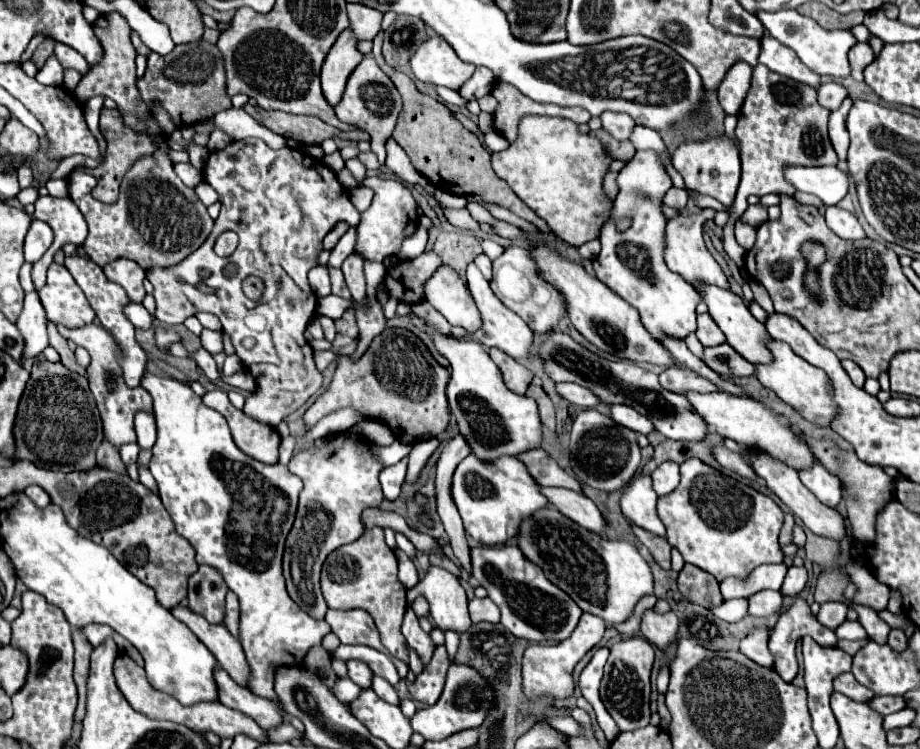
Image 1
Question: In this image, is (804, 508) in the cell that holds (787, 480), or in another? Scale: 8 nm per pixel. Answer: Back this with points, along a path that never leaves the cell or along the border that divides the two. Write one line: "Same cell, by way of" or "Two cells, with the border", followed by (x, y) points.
Same cell, by way of (794, 494)

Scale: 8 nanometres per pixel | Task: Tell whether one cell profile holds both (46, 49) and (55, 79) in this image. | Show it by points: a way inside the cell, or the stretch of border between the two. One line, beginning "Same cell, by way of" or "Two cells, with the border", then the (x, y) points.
Two cells, with the border (39, 68), (42, 68), (44, 66), (44, 63), (46, 62), (46, 59), (49, 59), (50, 55), (54, 54)

